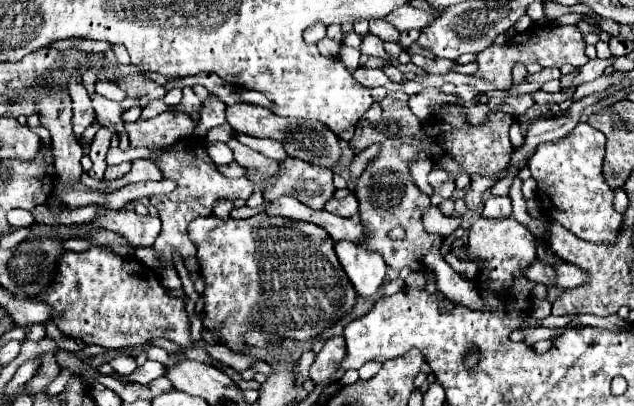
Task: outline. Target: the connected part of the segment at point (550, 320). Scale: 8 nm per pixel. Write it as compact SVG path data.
M549 315L548 317L541 320L542 326L547 328L560 328L567 326L570 322L575 319L576 315L570 316L554 316Z

